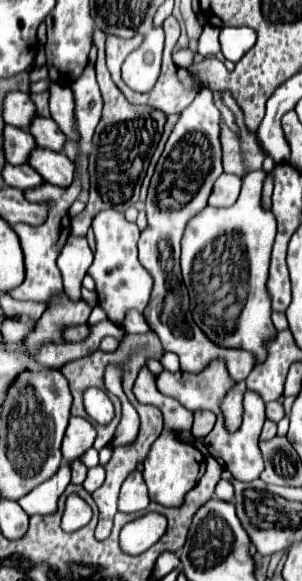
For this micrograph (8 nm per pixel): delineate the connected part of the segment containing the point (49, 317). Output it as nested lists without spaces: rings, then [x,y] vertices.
[[[58,295],[52,297],[52,301],[48,301],[48,311],[36,321],[34,331],[28,335],[28,339],[24,339],[24,343],[30,349],[40,347],[42,343],[64,343],[62,339],[62,329],[66,329],[68,325],[82,325],[88,323],[88,303],[84,301],[70,301],[66,295]]]

